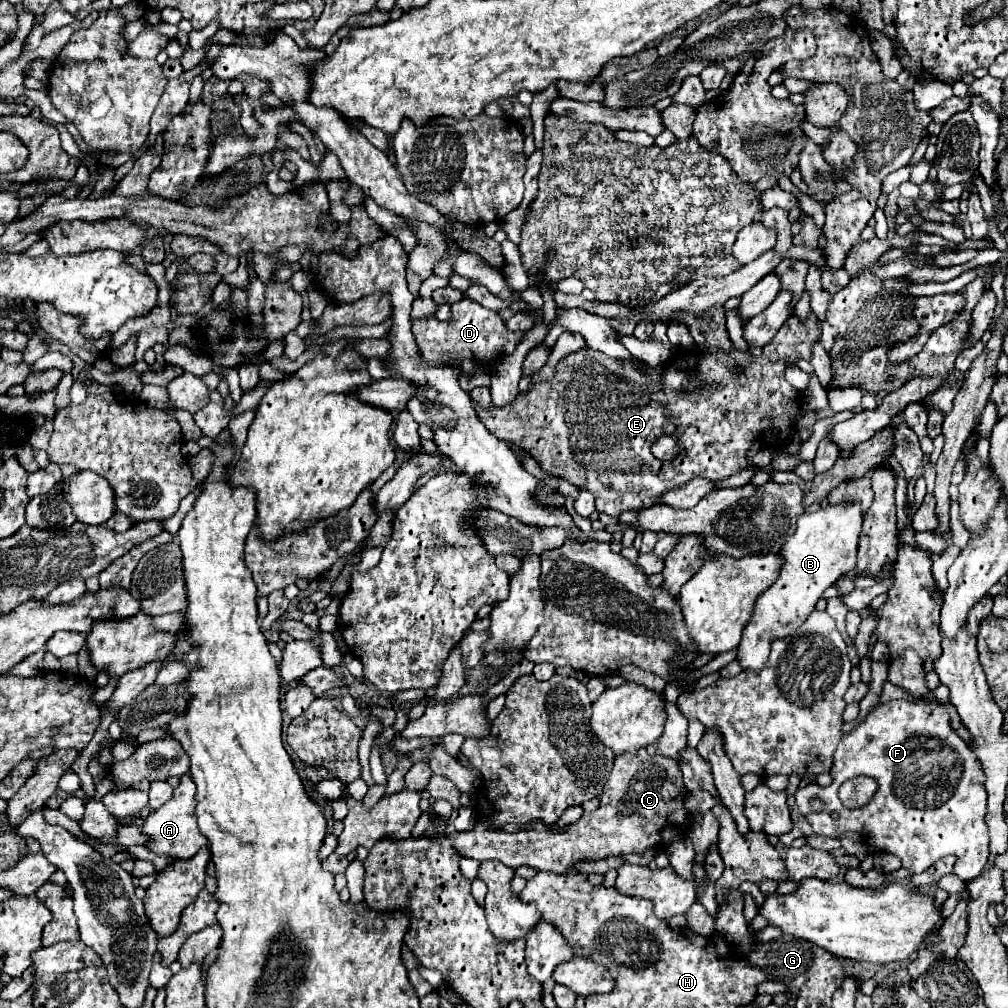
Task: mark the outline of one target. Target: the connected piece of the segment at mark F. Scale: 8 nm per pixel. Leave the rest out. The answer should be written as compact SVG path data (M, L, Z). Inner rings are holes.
M905 650L899 660L891 660L889 666L889 678L895 678L895 684L911 690L913 694L923 694L919 702L909 700L891 700L881 702L869 714L855 722L855 726L849 732L843 732L841 742L835 750L835 762L831 768L833 782L829 786L819 786L817 782L811 782L809 786L803 786L797 790L795 800L799 812L807 818L815 834L829 836L841 840L843 834L855 832L859 834L869 846L873 846L879 852L893 854L901 860L903 868L907 868L911 874L925 872L933 862L937 862L943 856L957 856L965 866L957 866L957 876L963 882L969 882L973 876L979 876L983 870L987 858L989 858L989 832L985 826L985 808L987 808L987 792L983 788L983 772L979 768L977 758L967 748L965 740L961 740L955 730L949 726L949 714L945 712L943 704L937 702L931 692L925 686L925 670L923 662L913 650ZM853 776L871 776L879 784L879 792L863 806L849 810L845 808L839 798L837 790L839 786L853 778ZM817 796L825 802L823 812L811 812L809 800ZM837 812L833 818L831 814Z

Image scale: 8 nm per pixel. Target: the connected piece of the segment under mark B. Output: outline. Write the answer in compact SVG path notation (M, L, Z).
M859 504L825 506L813 514L803 514L797 520L797 530L781 548L783 566L777 580L755 600L753 614L743 628L743 640L737 646L737 662L743 672L759 672L771 652L771 642L791 636L815 610L823 592L841 578L843 572L853 570L857 562L857 542L861 534Z

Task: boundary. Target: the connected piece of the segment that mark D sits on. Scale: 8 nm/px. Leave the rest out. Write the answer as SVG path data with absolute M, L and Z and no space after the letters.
M463 298L457 304L451 304L451 318L445 322L439 322L437 318L429 316L421 320L413 320L411 324L421 356L429 362L453 366L461 374L481 374L483 366L485 372L491 374L493 366L503 356L513 352L513 348L517 348L517 344L525 336L525 332L509 332L497 312L487 310L481 304L467 298Z

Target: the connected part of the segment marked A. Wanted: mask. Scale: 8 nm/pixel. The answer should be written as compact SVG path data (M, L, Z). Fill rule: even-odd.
M189 774L181 776L179 786L173 792L173 798L169 802L165 802L161 808L153 810L147 820L145 826L141 828L147 836L149 836L149 848L157 854L171 854L175 858L181 860L189 860L193 858L203 846L207 846L205 836L201 836L201 830L197 828L197 818L195 818L195 784L191 780Z

